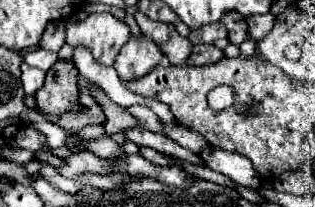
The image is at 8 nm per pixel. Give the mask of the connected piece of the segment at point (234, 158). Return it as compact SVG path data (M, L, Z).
M205 148L201 152L201 158L211 170L231 178L239 186L249 186L249 188L261 186L261 178L255 172L255 168L251 166L251 162L245 156L239 156L237 152L227 152L227 150L219 150L219 148Z

